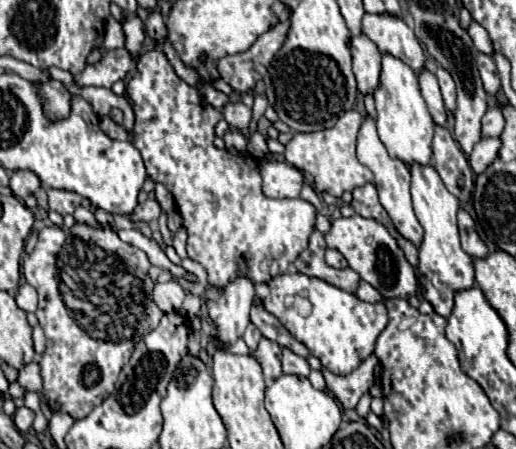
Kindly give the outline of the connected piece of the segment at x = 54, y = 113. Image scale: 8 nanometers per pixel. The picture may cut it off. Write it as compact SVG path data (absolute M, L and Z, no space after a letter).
M47 80L45 84L35 84L35 86L43 100L45 116L49 120L63 120L69 116L73 94L59 80Z

